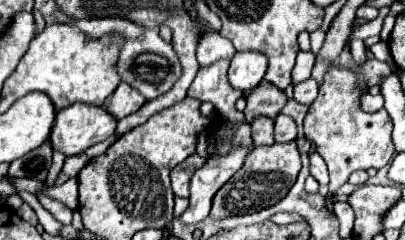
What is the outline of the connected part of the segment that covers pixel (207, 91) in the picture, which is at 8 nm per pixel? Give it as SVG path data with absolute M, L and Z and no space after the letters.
M221 59L221 61L215 61L213 65L209 67L201 67L187 91L189 97L197 97L199 101L211 101L215 105L215 111L217 111L217 121L219 123L234 123L235 124L235 133L234 135L226 142L218 145L217 151L214 153L213 157L217 155L226 155L227 149L232 149L237 145L243 145L249 149L249 152L253 150L253 141L251 141L251 126L248 123L245 123L244 113L239 113L235 109L235 101L243 95L239 93L237 89L231 89L229 81L227 81L227 69L229 69L229 61L227 59Z

